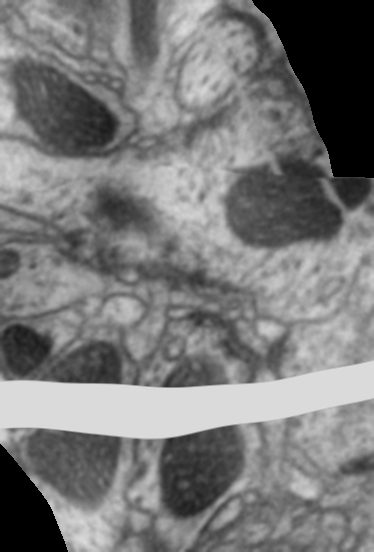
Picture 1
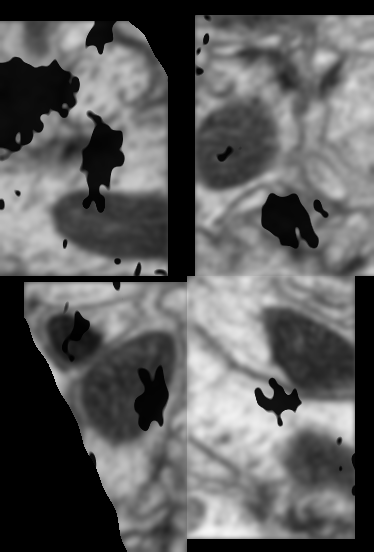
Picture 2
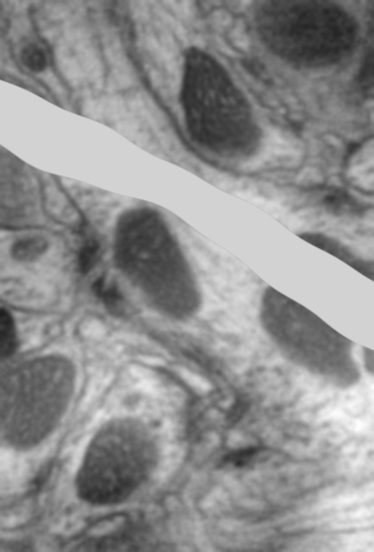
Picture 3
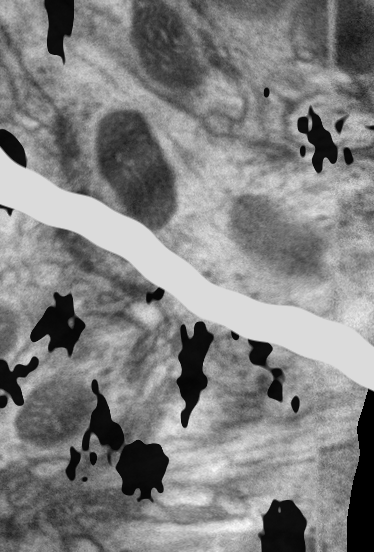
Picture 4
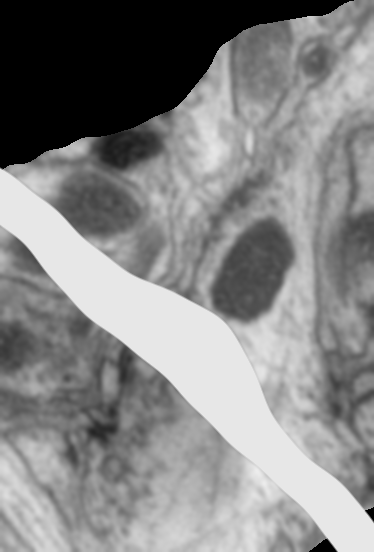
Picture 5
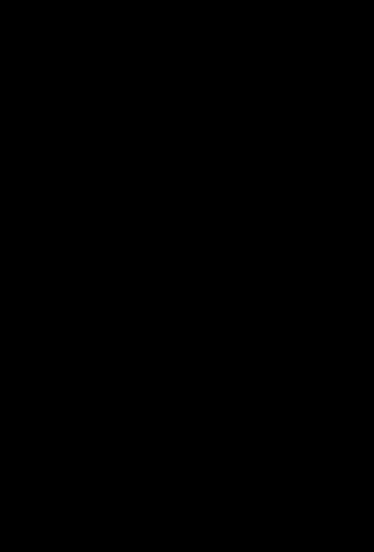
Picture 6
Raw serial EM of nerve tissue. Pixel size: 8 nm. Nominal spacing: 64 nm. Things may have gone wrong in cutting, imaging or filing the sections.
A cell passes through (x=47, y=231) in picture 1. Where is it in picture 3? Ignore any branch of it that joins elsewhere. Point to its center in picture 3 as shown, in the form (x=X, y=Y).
(x=57, y=206)

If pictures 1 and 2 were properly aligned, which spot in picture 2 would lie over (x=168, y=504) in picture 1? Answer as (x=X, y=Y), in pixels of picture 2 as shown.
(x=202, y=172)

